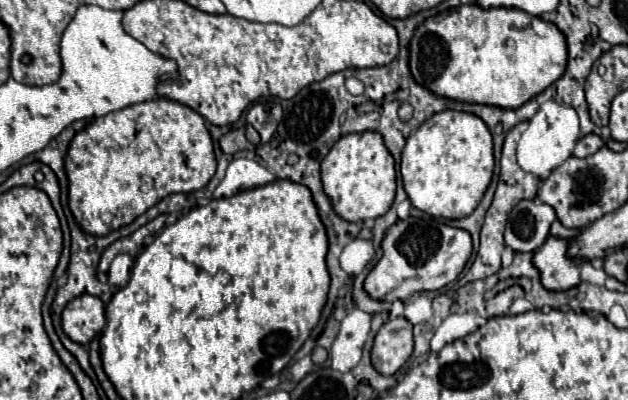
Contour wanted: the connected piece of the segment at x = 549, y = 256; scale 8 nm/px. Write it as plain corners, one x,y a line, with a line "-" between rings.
549,236
543,246
533,252
533,266
539,270
539,280
545,290
567,292
581,284
579,272
587,262
581,256
569,256
573,238

